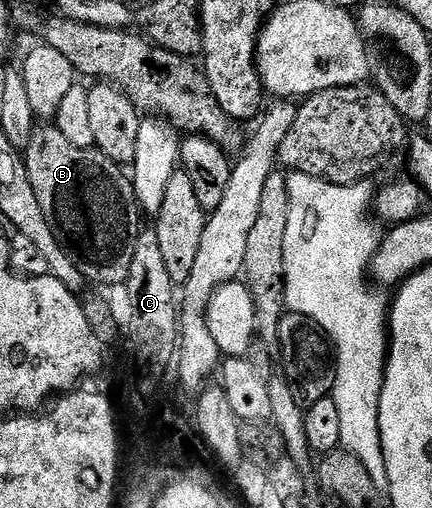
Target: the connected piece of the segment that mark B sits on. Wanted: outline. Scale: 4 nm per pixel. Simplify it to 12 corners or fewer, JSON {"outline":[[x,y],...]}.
{"outline":[[52,123],[23,151],[55,242],[86,281],[124,283],[133,181]]}

